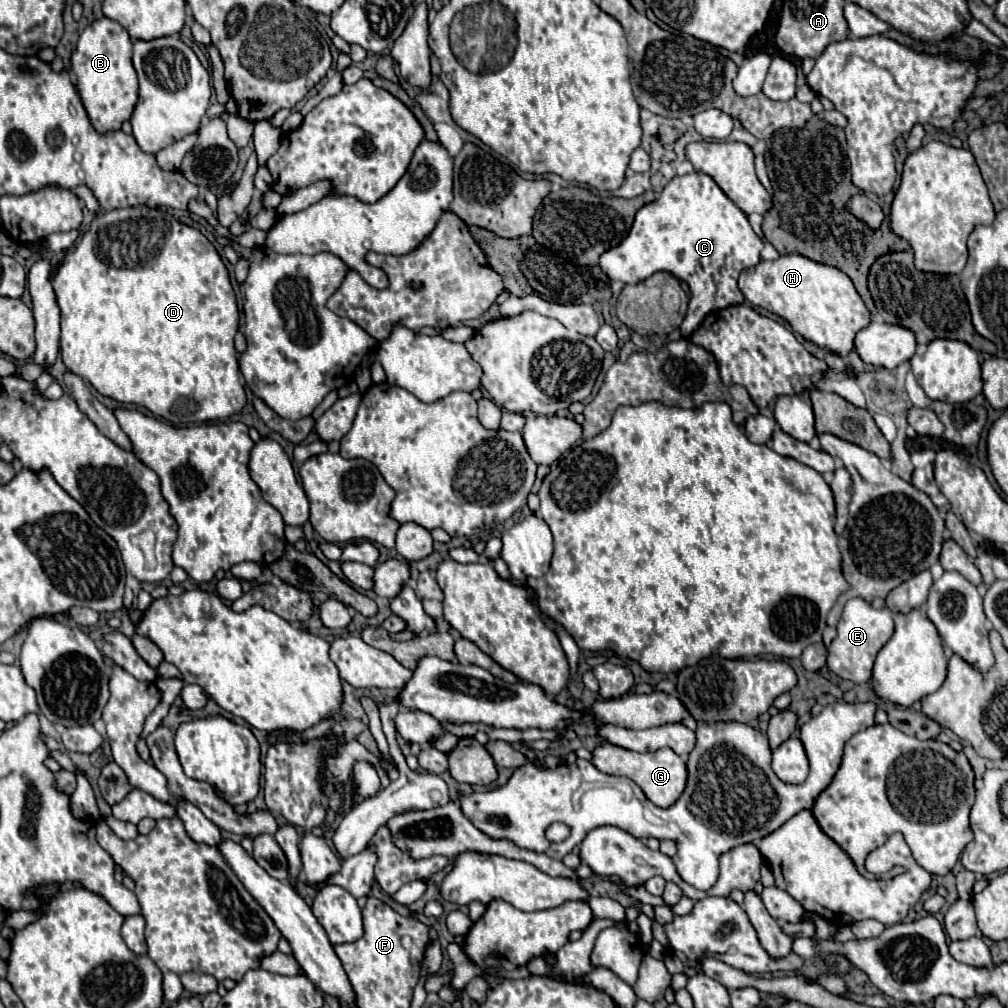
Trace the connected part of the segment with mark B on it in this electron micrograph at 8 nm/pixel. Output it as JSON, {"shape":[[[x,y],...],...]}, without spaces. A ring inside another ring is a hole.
{"shape":[[[109,18],[89,24],[71,54],[71,74],[77,80],[77,92],[97,132],[109,132],[121,128],[131,118],[137,102],[137,74],[131,62],[131,38],[121,24]]]}

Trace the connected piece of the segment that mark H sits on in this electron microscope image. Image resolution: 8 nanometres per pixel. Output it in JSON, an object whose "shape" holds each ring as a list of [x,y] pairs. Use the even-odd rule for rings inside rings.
{"shape":[[[787,254],[773,262],[759,262],[743,270],[739,276],[739,290],[753,306],[781,316],[805,340],[839,356],[847,356],[853,350],[855,334],[871,322],[871,314],[849,276],[833,266],[797,254]]]}

